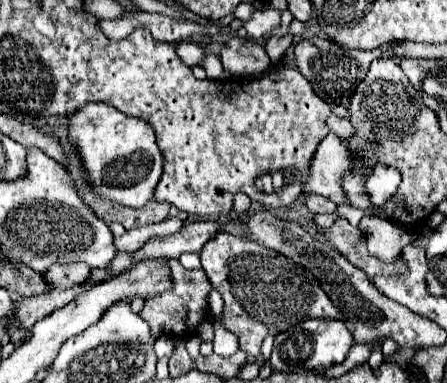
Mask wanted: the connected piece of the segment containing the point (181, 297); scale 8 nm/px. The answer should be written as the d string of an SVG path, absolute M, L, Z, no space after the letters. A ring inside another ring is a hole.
M170 259L170 269L172 269L172 281L174 287L162 295L156 295L148 299L148 305L140 311L140 317L148 321L152 327L152 337L158 339L162 333L168 337L180 337L180 339L190 339L194 337L194 327L202 325L206 319L206 307L208 307L208 293L212 289L210 281L206 279L206 273L202 269L184 269L178 259Z

